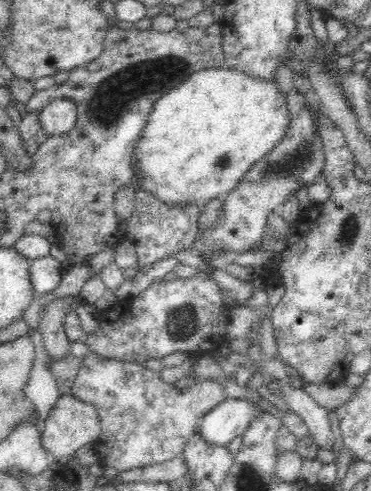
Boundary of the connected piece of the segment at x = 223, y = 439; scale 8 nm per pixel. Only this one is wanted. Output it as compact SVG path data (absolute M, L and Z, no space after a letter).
M228 397L200 418L196 430L208 444L225 446L230 444L230 440L236 438L236 436L243 436L252 420L262 414L265 414L265 412L260 410L255 403Z

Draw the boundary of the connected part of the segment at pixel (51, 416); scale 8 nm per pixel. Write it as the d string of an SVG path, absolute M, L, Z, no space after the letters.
M72 393L61 394L58 397L42 425L41 441L45 451L50 452L57 462L63 466L66 465L66 462L70 462L68 458L74 456L78 448L97 440L101 431L101 422L96 407L74 397Z

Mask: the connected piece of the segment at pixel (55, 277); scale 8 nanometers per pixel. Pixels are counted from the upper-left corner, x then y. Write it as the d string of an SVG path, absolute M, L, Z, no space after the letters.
M47 255L31 262L30 283L37 295L44 295L59 285L65 272L65 265Z

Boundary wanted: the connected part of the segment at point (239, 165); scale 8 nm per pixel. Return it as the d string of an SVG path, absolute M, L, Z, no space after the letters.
M226 66L192 72L152 105L142 136L132 151L138 187L170 206L198 204L202 198L212 200L232 192L244 174L286 134L289 123L286 99L276 81L248 76Z

